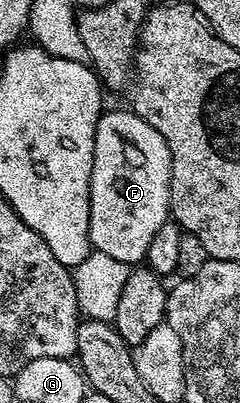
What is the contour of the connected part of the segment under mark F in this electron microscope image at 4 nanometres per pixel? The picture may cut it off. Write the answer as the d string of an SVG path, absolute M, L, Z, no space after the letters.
M135 109L128 110L112 110L101 113L98 124L96 125L96 139L94 140L94 164L92 165L92 203L90 204L90 228L88 229L88 239L92 242L95 249L106 252L106 256L114 256L114 260L122 260L129 264L140 264L145 261L148 249L150 248L150 240L154 240L154 232L158 232L158 228L162 228L162 224L169 221L170 218L170 199L172 189L170 188L170 176L172 175L172 157L170 156L170 148L166 144L166 140L162 140L162 136L154 128L150 128L150 124L146 124L146 120L142 120L142 116L138 116Z

